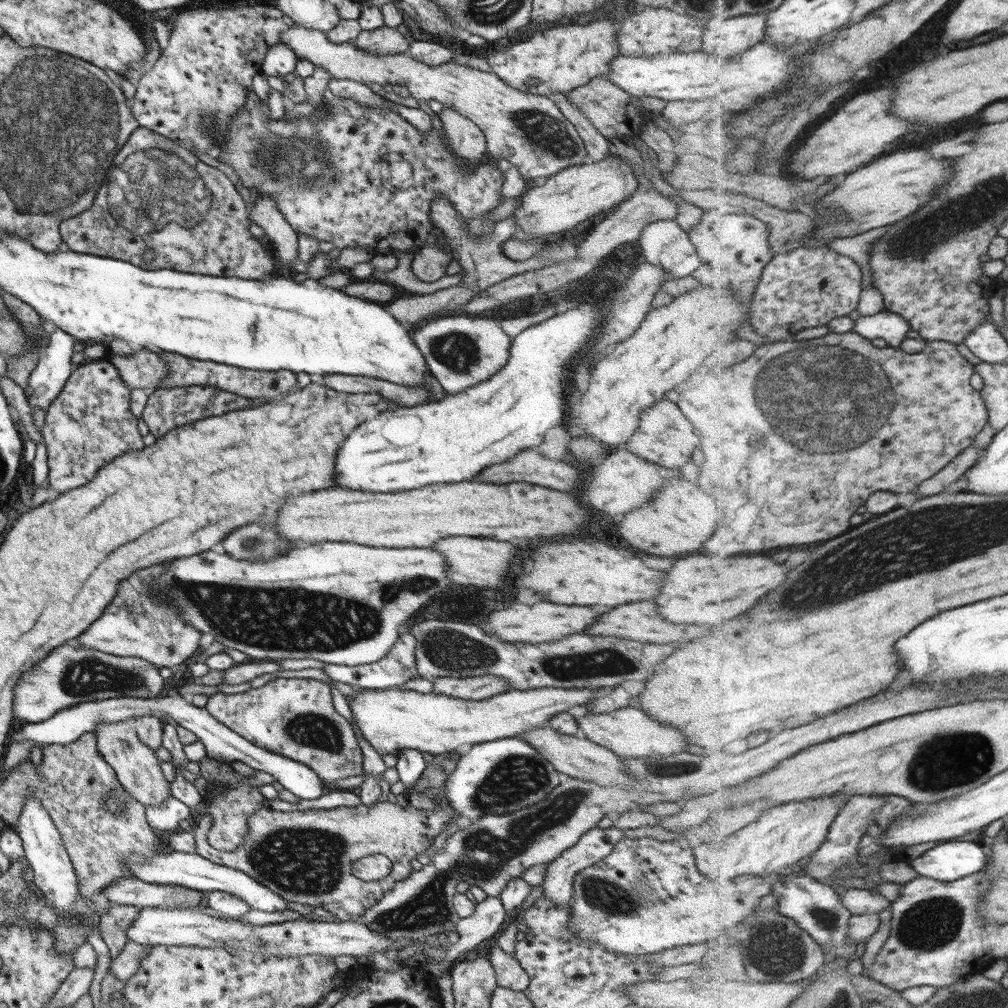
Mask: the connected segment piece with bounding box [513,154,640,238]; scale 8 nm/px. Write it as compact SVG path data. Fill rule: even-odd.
M612 154L600 162L585 162L566 168L550 177L544 186L531 184L522 194L520 207L513 214L518 232L526 232L534 238L564 234L588 218L610 214L630 199L639 185L640 181L630 164Z

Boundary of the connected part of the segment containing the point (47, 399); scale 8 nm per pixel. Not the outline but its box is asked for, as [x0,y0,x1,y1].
[25,327,74,409]

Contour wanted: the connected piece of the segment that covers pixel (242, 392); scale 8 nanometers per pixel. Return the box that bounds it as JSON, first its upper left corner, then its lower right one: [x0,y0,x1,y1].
[159,352,296,398]

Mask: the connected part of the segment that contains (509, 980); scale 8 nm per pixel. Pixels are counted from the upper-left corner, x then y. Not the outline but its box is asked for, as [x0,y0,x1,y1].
[488,945,529,991]

